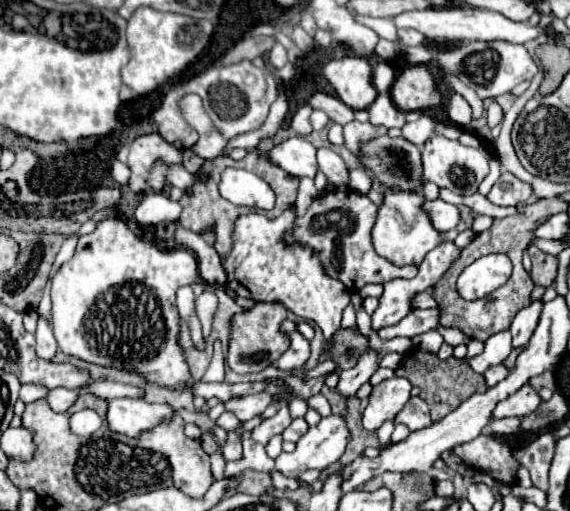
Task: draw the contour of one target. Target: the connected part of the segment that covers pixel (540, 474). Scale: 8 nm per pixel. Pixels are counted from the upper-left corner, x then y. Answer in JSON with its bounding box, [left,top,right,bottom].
[516,433,554,491]

